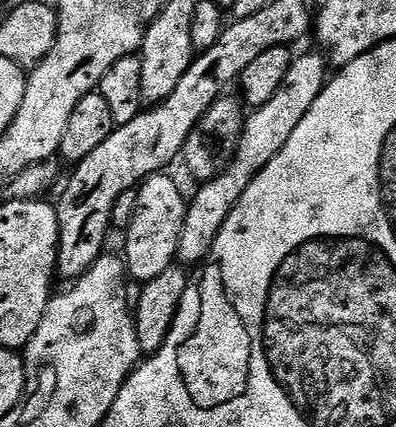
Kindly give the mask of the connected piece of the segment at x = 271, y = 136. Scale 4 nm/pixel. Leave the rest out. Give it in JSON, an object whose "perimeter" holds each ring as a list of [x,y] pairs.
{"perimeter":[[[315,53],[304,54],[301,58],[300,55],[293,57],[290,72],[286,72],[278,92],[274,92],[274,96],[270,96],[266,104],[255,107],[251,111],[252,114],[249,113],[245,117],[236,155],[233,156],[228,167],[209,182],[203,183],[199,187],[200,191],[193,198],[191,195],[176,253],[181,263],[200,264],[207,259],[222,224],[230,216],[230,212],[236,207],[248,185],[252,183],[253,178],[258,177],[262,168],[266,168],[266,164],[270,164],[270,160],[274,160],[274,156],[278,156],[278,152],[282,152],[286,140],[290,140],[302,116],[310,112],[310,104],[314,104],[317,96],[324,91],[324,84],[330,77],[330,66],[323,53]]]}

